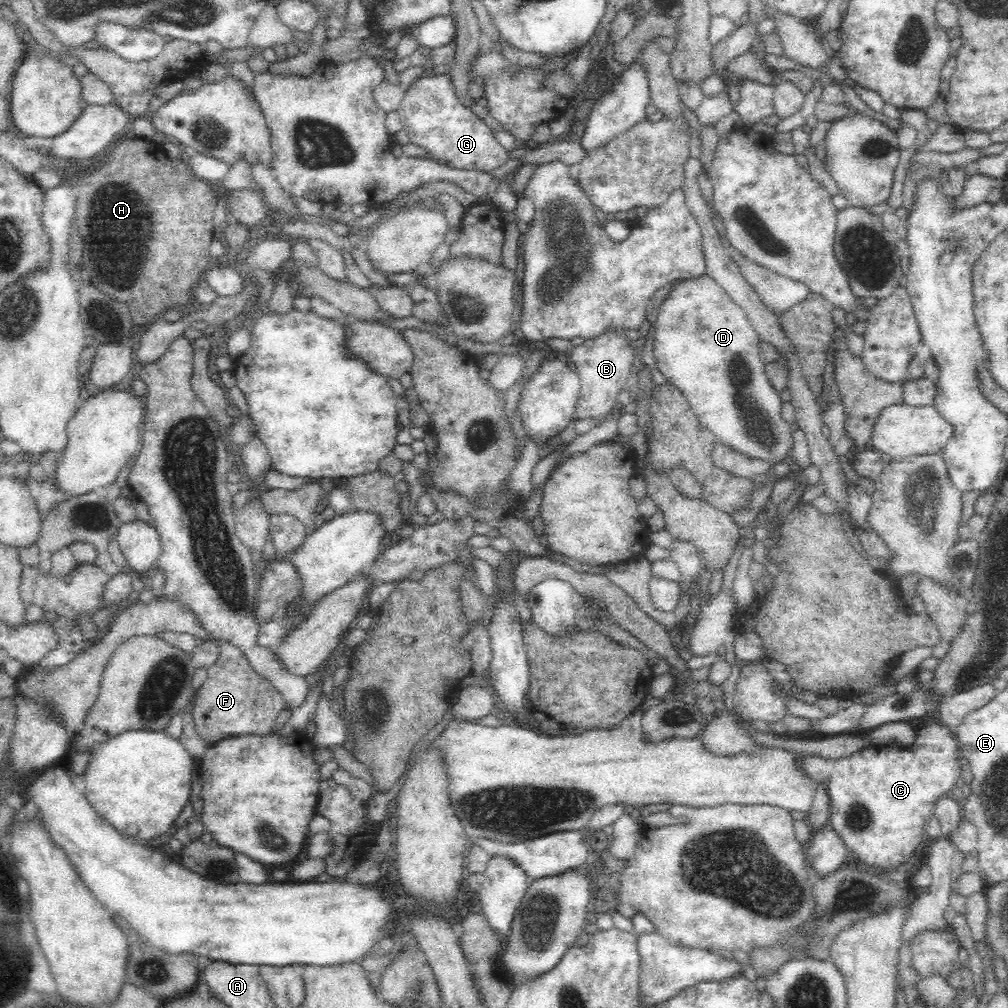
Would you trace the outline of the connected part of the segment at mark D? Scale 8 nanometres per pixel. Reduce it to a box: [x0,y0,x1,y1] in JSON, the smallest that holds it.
[653,275,797,466]

